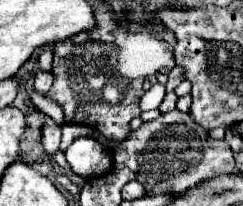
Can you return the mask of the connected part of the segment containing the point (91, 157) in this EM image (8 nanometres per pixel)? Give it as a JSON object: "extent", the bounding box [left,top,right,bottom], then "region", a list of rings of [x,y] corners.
{"extent":[66,136,112,178],"region":[[[92,136],[74,138],[66,150],[66,160],[72,172],[82,178],[102,176],[112,170],[112,152]]]}

